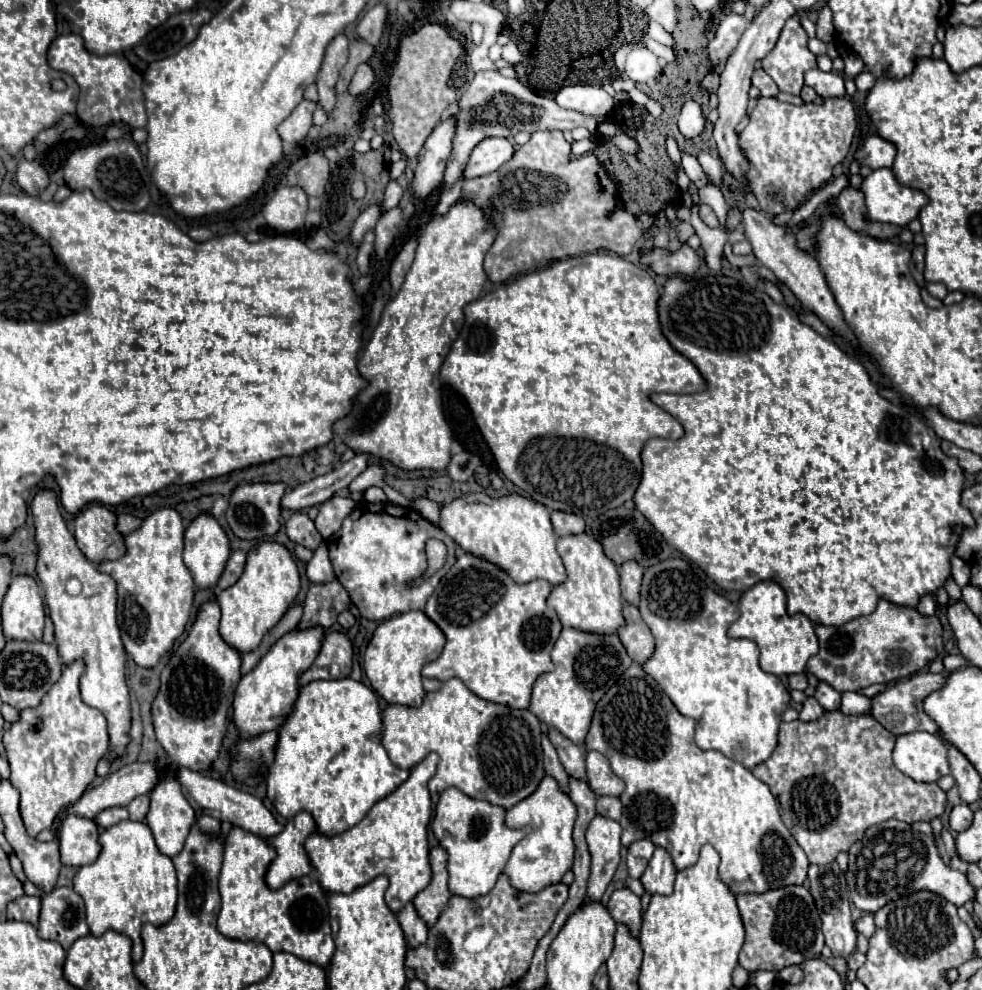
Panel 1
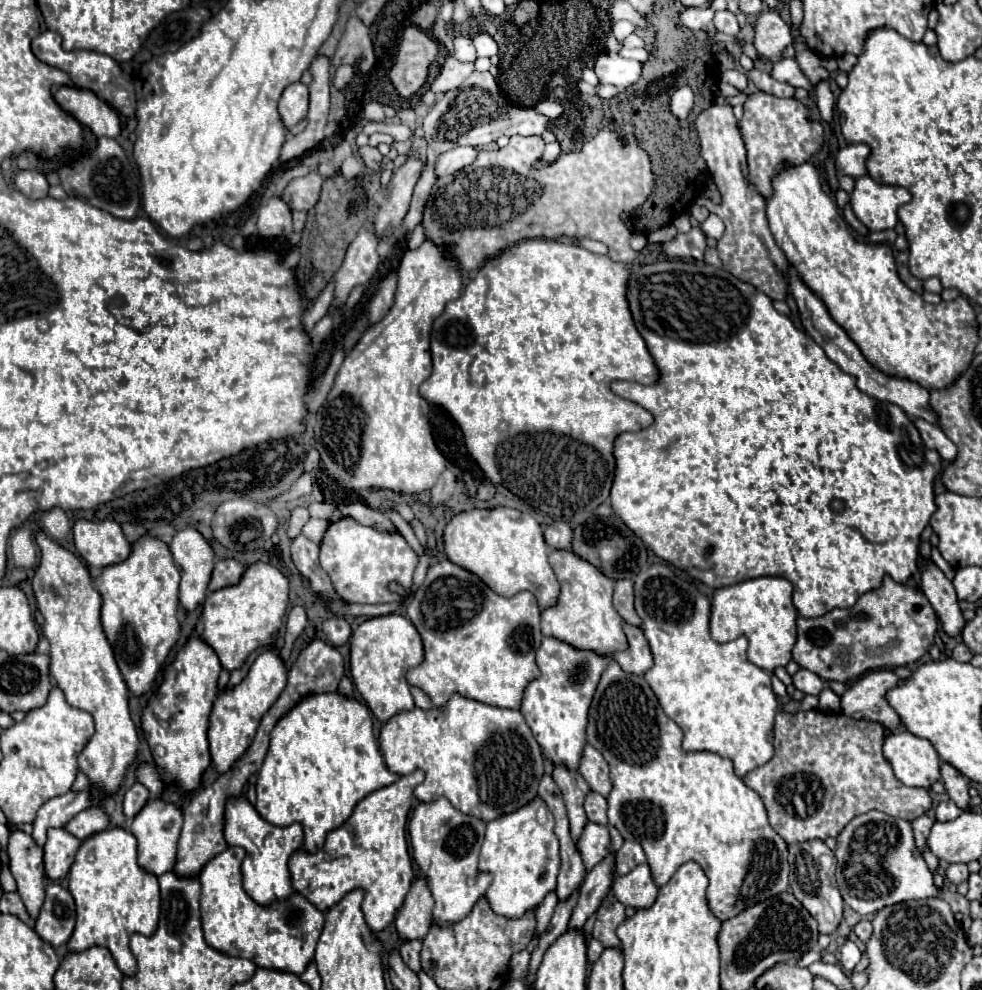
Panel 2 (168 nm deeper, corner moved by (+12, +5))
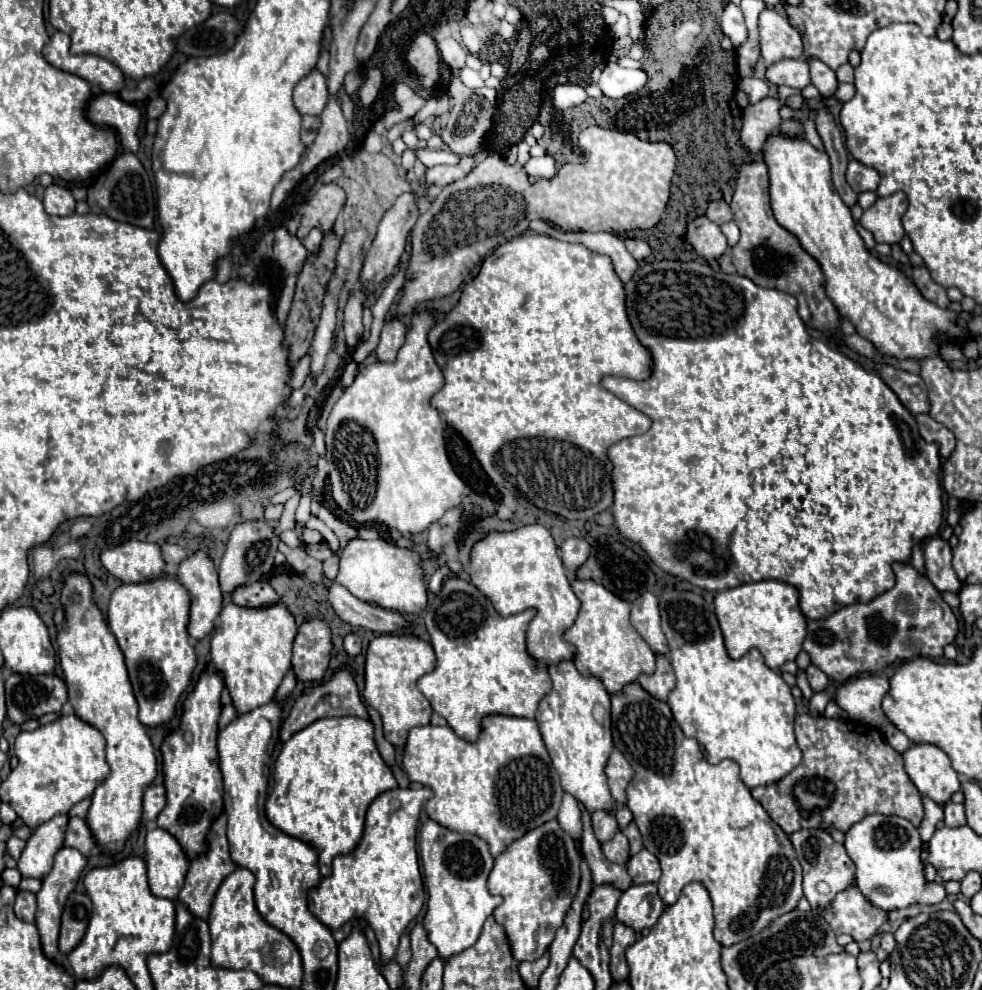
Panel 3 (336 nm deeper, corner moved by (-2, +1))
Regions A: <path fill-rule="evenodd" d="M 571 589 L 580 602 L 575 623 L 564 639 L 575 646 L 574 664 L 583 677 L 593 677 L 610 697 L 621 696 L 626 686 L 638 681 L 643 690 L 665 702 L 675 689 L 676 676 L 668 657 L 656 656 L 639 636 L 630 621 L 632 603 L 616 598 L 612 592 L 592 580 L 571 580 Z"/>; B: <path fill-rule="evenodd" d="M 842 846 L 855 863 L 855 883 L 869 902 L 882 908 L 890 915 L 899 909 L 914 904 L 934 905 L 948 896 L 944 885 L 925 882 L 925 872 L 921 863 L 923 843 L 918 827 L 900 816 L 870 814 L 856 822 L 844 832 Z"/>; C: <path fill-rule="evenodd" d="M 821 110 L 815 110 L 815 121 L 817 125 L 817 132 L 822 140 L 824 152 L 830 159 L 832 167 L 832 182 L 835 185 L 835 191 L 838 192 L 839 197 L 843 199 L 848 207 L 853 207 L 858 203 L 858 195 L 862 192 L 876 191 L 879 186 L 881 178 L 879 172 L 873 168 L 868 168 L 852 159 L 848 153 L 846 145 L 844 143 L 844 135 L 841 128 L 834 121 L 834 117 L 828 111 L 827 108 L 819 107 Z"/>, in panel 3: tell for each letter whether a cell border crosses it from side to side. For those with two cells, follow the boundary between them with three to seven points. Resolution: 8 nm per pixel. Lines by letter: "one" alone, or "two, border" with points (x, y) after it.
A: two, border (656, 656), (654, 672), (650, 674), (644, 673), (638, 680)
B: one
C: two, border (851, 158), (846, 165), (845, 181), (858, 194)

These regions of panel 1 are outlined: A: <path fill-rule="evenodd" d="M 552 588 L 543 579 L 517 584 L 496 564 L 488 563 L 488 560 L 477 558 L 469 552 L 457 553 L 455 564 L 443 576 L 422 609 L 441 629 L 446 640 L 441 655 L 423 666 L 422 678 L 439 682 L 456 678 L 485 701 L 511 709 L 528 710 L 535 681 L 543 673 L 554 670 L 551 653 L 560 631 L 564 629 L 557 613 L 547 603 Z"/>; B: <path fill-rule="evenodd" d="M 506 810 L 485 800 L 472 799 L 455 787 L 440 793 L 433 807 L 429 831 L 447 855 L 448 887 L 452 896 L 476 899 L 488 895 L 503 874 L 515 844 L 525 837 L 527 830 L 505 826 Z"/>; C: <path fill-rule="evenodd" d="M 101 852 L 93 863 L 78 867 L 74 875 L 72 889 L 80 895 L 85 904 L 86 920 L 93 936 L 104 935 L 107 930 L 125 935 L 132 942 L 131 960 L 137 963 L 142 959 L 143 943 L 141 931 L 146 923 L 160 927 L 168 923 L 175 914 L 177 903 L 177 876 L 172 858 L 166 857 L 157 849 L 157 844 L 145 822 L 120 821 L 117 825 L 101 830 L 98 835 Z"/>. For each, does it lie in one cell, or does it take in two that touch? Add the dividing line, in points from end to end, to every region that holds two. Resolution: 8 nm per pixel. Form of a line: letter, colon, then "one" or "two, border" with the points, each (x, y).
A: one
B: one
C: one

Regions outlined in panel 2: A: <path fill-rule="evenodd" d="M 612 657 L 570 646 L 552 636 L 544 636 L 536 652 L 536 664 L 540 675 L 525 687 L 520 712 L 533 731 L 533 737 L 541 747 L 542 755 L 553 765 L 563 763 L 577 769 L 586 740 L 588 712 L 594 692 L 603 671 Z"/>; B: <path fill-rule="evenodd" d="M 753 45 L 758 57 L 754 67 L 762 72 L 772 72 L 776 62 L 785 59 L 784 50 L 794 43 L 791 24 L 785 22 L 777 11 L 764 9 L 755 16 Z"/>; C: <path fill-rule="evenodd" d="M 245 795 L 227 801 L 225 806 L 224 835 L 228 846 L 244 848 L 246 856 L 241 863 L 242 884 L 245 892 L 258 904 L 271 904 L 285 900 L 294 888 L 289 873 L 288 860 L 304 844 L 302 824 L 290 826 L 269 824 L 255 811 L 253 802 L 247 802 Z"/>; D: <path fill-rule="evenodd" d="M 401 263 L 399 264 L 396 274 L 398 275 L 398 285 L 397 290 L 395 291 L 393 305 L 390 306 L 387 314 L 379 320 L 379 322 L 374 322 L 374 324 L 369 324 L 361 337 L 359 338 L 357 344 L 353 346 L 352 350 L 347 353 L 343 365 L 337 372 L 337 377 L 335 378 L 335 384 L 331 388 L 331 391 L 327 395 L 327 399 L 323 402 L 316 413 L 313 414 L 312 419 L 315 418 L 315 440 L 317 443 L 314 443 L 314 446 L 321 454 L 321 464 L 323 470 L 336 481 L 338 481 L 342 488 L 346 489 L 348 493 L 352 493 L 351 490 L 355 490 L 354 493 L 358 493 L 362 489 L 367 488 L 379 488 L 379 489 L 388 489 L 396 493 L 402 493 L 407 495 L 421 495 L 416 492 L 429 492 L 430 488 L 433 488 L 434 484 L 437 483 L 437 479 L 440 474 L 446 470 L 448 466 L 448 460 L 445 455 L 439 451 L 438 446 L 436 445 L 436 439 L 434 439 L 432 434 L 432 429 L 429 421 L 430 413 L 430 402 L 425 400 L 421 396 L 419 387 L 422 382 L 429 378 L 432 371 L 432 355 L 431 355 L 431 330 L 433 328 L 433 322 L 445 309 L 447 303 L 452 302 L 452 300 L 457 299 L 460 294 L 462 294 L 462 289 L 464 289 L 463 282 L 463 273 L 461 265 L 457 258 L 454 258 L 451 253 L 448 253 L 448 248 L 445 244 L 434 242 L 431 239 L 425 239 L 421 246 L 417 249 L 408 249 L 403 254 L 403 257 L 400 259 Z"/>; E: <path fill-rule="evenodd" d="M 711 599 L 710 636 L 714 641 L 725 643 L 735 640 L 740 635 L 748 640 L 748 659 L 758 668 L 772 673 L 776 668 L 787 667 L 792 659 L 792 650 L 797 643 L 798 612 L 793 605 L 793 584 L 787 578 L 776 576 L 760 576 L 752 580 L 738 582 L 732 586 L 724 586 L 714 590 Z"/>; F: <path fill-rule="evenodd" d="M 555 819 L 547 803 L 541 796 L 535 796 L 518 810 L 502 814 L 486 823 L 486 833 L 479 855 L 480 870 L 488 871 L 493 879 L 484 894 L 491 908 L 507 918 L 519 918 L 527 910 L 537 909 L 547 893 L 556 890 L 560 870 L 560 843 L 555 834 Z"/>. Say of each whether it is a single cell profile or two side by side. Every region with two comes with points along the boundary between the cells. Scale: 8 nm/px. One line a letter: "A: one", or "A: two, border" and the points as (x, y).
A: one
B: one
C: one
D: one
E: one
F: one

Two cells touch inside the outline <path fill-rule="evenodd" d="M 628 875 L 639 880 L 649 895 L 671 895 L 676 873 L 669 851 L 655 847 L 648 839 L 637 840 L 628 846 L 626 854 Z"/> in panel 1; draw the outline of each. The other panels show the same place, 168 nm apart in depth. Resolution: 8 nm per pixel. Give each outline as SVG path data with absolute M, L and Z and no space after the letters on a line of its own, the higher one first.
M648 839L637 840L628 846L626 854L628 875L632 880L638 880L648 867L649 860L653 858L655 845Z
M656 847L648 867L638 879L649 895L671 895L678 871L673 865L669 851Z

